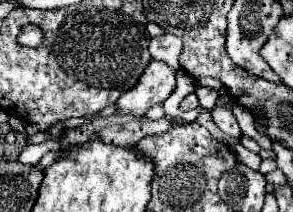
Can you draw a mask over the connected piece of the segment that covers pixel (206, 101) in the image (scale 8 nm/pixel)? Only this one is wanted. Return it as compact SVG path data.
M197 86L195 94L197 94L197 98L199 98L199 104L201 104L203 108L209 108L209 110L217 104L217 98L219 98L219 92L217 92L217 90L205 88L205 86Z

